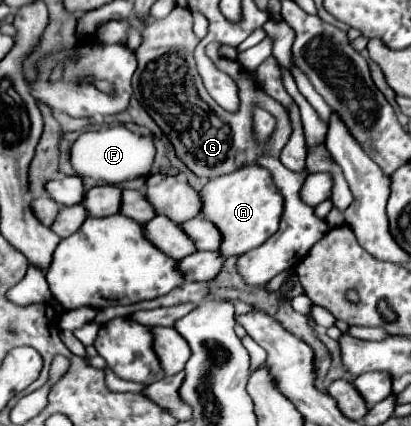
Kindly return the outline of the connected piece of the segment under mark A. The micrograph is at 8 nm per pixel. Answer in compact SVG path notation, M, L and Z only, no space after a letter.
M255 161L239 167L233 173L211 179L203 187L201 197L205 203L205 207L201 209L203 217L211 219L223 233L221 253L225 253L227 257L243 255L259 247L279 229L279 219L283 213L283 197L269 169L257 165Z

